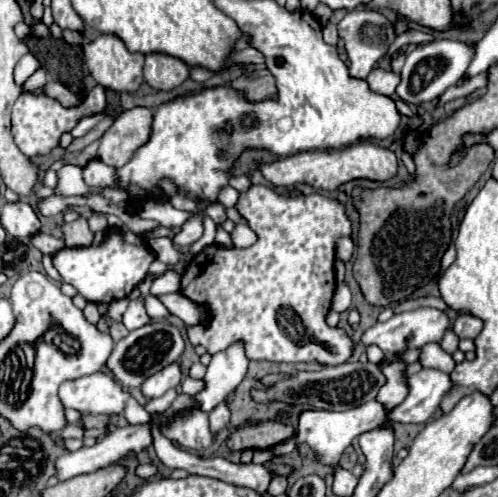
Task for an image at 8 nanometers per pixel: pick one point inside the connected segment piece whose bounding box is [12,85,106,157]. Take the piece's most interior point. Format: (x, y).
(38, 121)

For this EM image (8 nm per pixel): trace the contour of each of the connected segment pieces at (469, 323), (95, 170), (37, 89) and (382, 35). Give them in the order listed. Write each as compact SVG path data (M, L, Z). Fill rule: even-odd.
M458 315L454 319L454 323L452 323L452 331L460 339L464 339L464 337L474 339L480 333L480 329L482 329L482 321L476 319L476 317L472 317L472 315Z
M99 159L91 160L83 168L82 176L84 183L92 189L104 189L104 187L116 189L116 187L120 187L120 179L118 179L116 169Z
M40 69L36 71L26 83L24 83L24 89L26 91L32 91L32 93L42 93L42 85L46 83L46 71Z
M356 9L356 11L346 13L346 17L338 23L338 33L344 39L346 53L350 57L350 73L352 73L352 77L360 77L360 79L368 77L374 63L380 57L384 57L388 47L396 41L394 23L380 11L358 11Z

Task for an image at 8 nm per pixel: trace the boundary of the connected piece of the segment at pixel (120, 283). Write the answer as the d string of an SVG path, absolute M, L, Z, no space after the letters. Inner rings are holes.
M114 229L108 231L108 241L104 245L90 245L84 249L62 249L54 255L54 267L62 279L76 287L76 291L90 303L112 303L116 299L128 297L128 293L142 281L148 273L154 253L146 245L128 245L122 235Z

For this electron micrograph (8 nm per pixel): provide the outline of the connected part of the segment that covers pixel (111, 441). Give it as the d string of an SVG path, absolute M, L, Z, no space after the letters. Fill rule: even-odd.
M140 423L140 425L126 425L126 427L114 427L110 435L106 435L100 443L92 445L92 447L82 447L74 453L66 453L62 455L58 461L56 461L56 477L60 481L66 481L66 479L72 479L76 475L82 475L82 473L92 473L92 471L98 471L98 469L104 469L112 463L118 463L120 459L124 459L126 455L130 453L142 453L146 447L152 445L154 437L150 435L152 433L152 427L150 423Z

